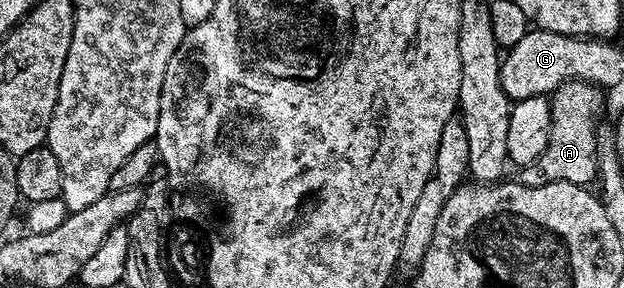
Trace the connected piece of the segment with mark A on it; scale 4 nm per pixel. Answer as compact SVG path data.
M566 80L558 85L548 97L551 110L551 130L547 138L547 148L535 162L524 165L520 169L520 183L527 186L547 186L551 182L571 182L582 186L590 185L590 181L596 181L599 176L599 151L597 152L597 119L605 108L606 93L597 84L590 80Z

